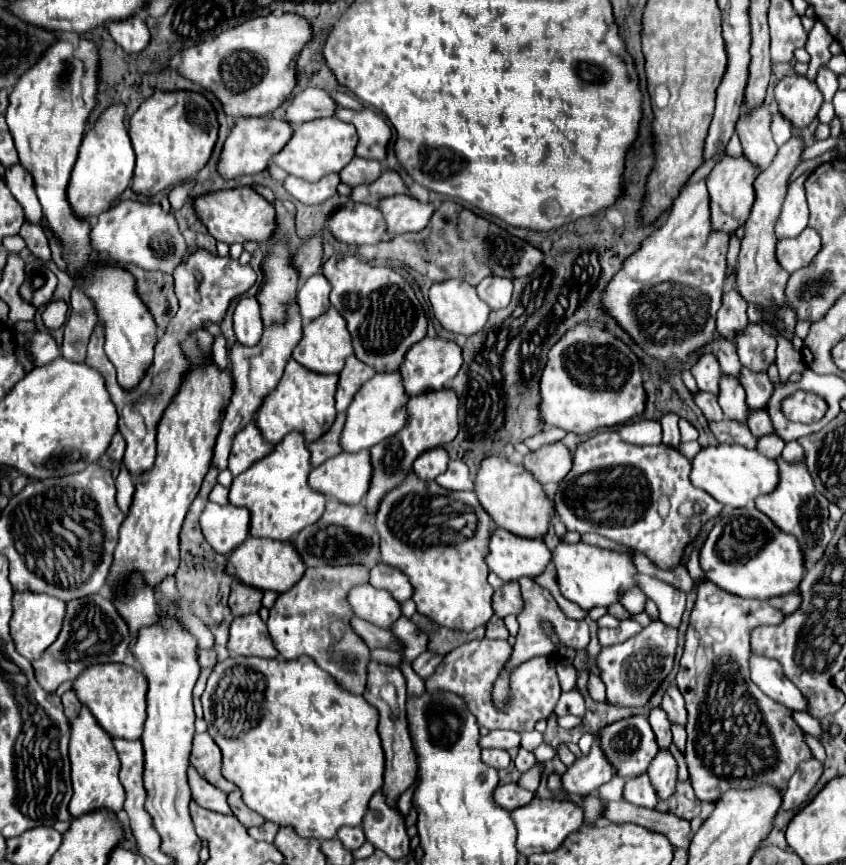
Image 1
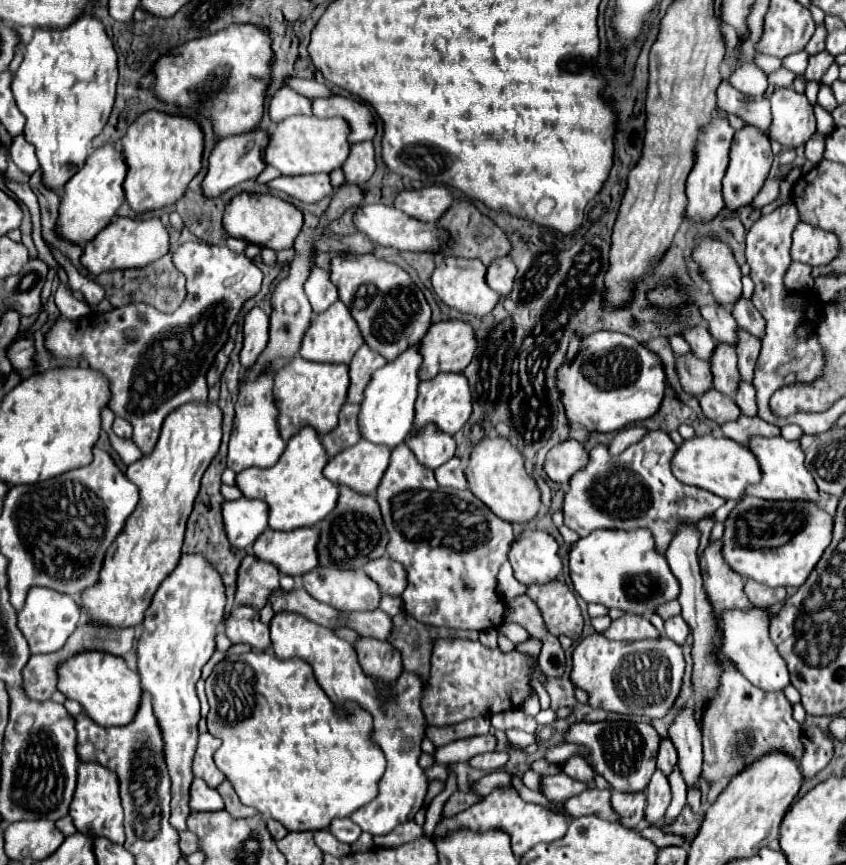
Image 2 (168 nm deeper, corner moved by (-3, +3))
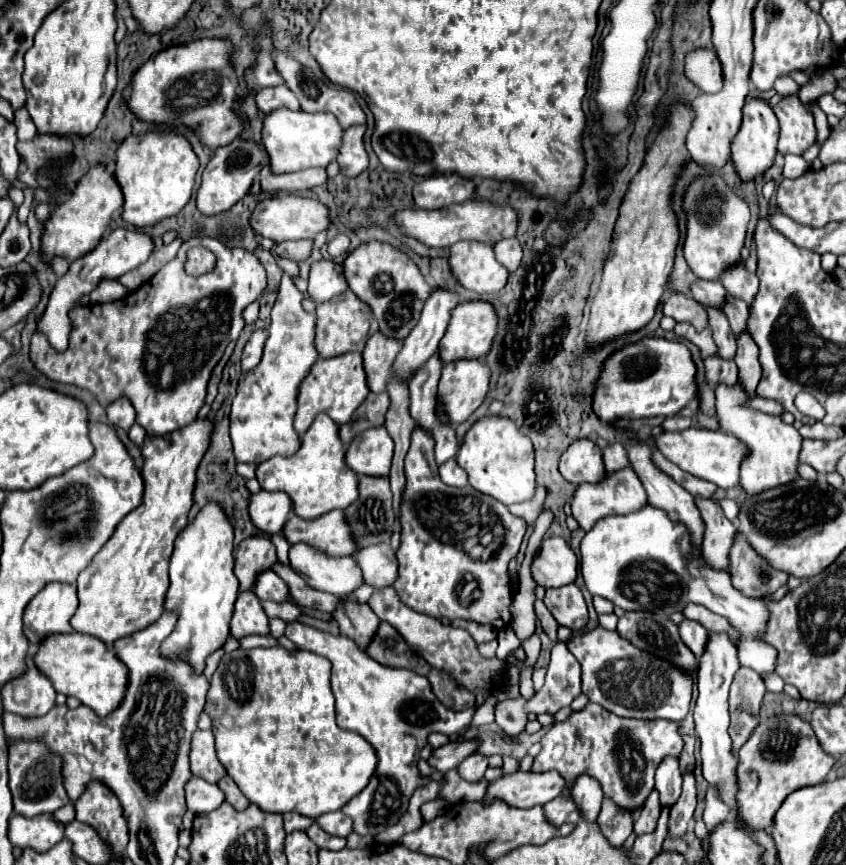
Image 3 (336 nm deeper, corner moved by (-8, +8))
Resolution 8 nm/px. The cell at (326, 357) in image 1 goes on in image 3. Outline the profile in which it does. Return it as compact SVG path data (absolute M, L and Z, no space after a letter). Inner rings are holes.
M350 290L316 306L316 350L322 358L340 356L346 352L362 352L370 334L376 332L376 320L370 306L360 302Z

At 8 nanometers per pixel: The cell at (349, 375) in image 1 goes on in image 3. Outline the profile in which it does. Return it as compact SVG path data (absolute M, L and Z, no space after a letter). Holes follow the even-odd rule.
M376 332L368 338L362 358L364 358L364 370L366 370L366 380L368 380L370 392L378 394L378 392L386 390L390 366L398 352L400 352L400 342L382 338L380 332Z

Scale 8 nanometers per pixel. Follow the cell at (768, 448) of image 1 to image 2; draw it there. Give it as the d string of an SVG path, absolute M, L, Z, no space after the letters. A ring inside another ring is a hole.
M739 415L739 419L731 421L731 423L725 423L721 425L721 433L725 437L731 437L739 443L747 443L749 437L753 435L761 435L761 437L773 437L773 435L779 435L779 427L759 419L759 417L747 417L747 415Z

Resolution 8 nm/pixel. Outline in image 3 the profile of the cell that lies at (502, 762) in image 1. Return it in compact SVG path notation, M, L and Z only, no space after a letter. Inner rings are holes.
M472 754L472 756L468 756L468 758L458 766L458 772L460 772L460 776L462 776L464 780L468 780L468 782L478 782L478 780L484 776L486 768L488 768L488 758L482 756L482 754Z

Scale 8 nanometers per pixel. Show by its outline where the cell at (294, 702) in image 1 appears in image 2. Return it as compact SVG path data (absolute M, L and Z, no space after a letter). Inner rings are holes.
M255 651L227 655L207 677L205 693L211 707L207 715L209 733L221 739L221 747L213 755L215 765L231 781L243 805L281 821L289 831L317 831L327 829L335 817L349 817L375 797L385 771L385 755L371 741L373 719L357 707L339 719L307 661L297 657L283 661L271 653Z

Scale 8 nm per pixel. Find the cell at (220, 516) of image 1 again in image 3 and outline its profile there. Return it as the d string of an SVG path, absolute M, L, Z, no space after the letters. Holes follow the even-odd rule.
M264 492L250 496L248 512L256 530L266 536L274 536L282 530L288 514L292 510L292 502L284 492Z

